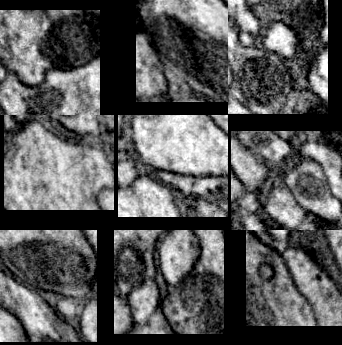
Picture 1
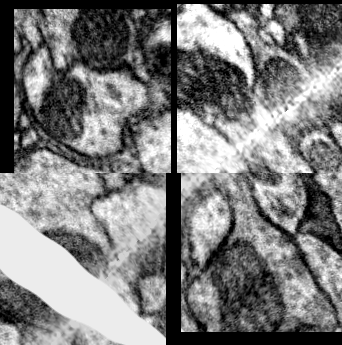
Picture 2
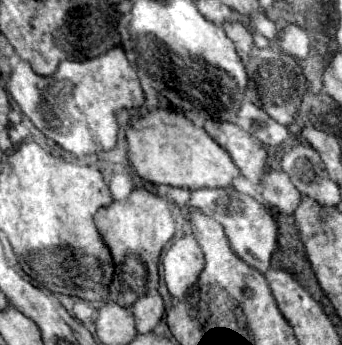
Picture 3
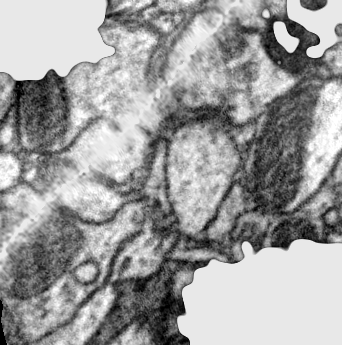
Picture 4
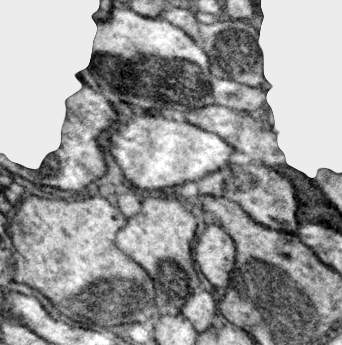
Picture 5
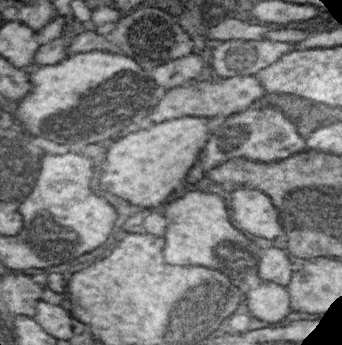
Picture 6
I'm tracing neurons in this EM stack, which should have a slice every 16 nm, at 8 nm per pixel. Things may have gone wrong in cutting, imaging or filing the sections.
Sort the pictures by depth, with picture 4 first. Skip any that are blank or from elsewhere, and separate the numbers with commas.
4, 1, 3, 5, 6, 2

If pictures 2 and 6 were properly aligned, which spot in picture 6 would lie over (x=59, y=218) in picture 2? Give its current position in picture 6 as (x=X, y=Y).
(x=162, y=298)

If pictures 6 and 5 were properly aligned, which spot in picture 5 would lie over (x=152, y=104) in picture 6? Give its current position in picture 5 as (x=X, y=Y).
(x=196, y=106)

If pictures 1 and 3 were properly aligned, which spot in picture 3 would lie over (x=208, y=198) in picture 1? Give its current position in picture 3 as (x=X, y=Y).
(x=204, y=211)

